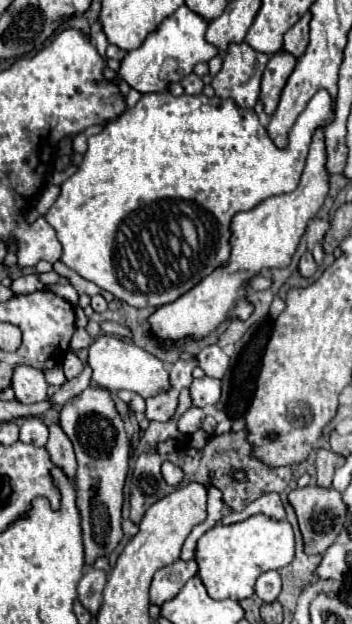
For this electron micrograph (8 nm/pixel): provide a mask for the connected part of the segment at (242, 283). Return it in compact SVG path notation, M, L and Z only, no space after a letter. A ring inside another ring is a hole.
M318 127L318 131L314 131L312 137L310 157L306 161L300 185L292 193L268 197L254 209L240 211L238 215L234 215L230 223L232 237L230 237L228 263L224 267L214 269L206 279L202 279L190 291L180 295L176 301L158 307L148 317L150 337L158 341L158 347L160 349L166 349L168 345L176 347L186 337L204 339L224 321L232 319L246 321L254 311L254 305L246 299L250 279L258 275L262 269L280 269L290 265L292 255L300 243L300 237L304 235L308 223L320 211L328 195L328 189L330 189L330 175L326 175L324 127Z

